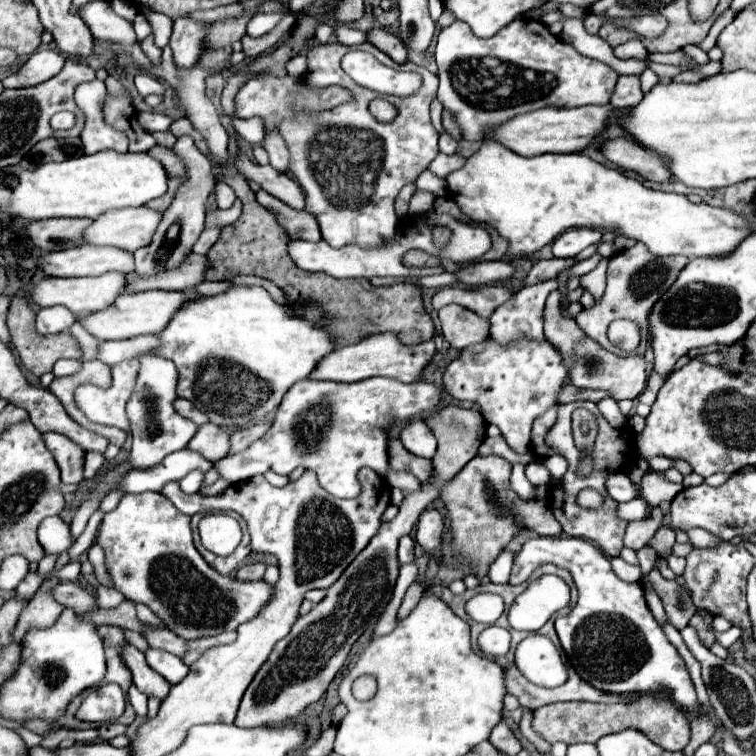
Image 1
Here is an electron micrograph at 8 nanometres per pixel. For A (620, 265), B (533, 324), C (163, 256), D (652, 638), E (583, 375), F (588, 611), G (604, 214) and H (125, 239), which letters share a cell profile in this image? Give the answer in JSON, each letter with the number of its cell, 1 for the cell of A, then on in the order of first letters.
{"A":1,"B":2,"C":3,"D":4,"E":5,"F":4,"G":6,"H":7}

